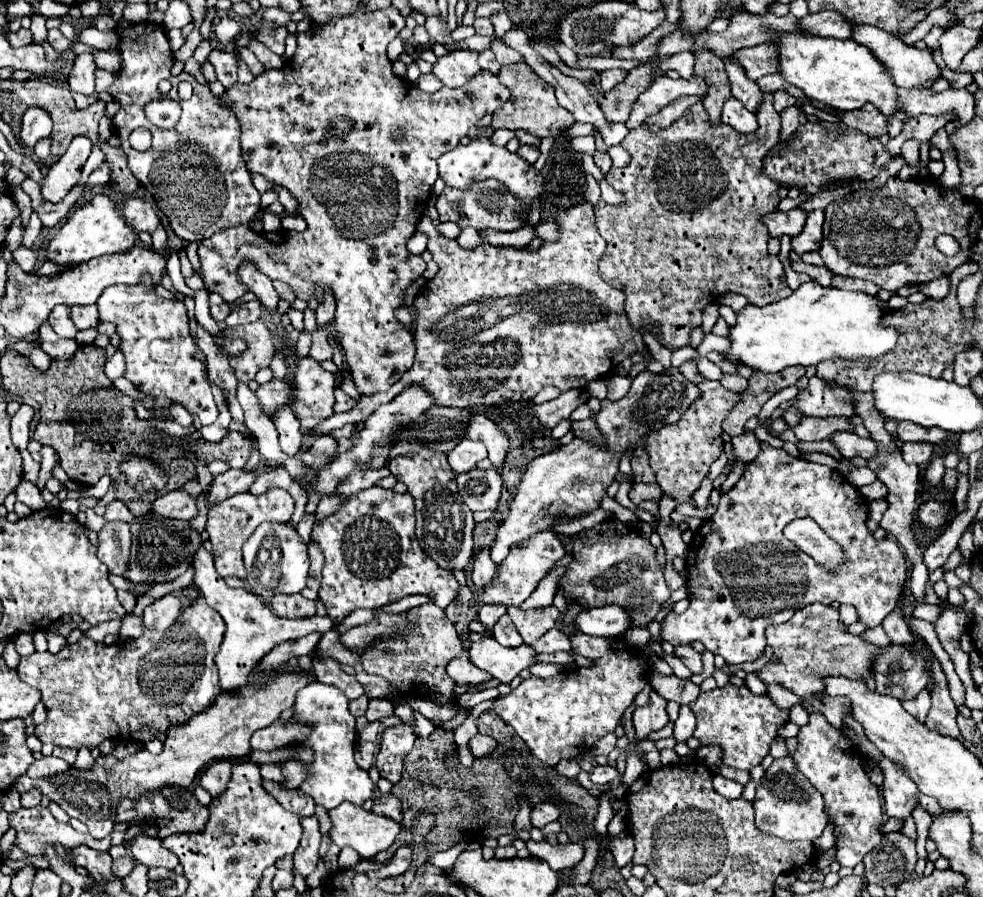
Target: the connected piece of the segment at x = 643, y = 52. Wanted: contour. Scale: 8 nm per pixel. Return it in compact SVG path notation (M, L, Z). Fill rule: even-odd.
M664 21L658 29L654 29L650 35L646 35L640 43L636 45L628 45L628 47L620 47L614 57L618 59L638 59L638 61L648 61L650 57L656 55L656 47L662 41L662 37L666 37L668 33L674 33L678 29L678 23L668 23Z

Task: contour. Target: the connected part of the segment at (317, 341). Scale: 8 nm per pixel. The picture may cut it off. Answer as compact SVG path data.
M316 327L316 329L312 331L310 357L314 357L316 361L332 359L332 347L328 345L328 341L326 341L326 337L324 337L324 329L322 329L322 327Z

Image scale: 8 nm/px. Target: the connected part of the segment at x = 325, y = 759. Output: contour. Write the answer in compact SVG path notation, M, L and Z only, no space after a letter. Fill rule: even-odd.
M312 681L298 691L294 709L296 709L294 713L296 721L312 725L312 735L304 739L302 745L314 749L314 761L306 765L312 771L312 775L300 785L300 791L308 793L316 805L322 805L326 809L334 809L342 801L362 805L366 799L370 799L376 783L372 783L368 771L360 769L354 761L356 725L354 717L348 711L348 697L332 685Z

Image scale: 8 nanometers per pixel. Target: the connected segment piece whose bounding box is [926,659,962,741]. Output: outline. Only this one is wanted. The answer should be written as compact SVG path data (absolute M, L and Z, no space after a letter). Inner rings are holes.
M932 659L930 675L934 679L934 687L932 687L932 707L928 711L926 725L930 729L942 733L942 735L948 735L948 737L954 737L954 739L960 739L962 741L960 729L956 725L958 711L954 707L954 701L950 699L946 677L942 673L942 667L940 667L938 659Z

